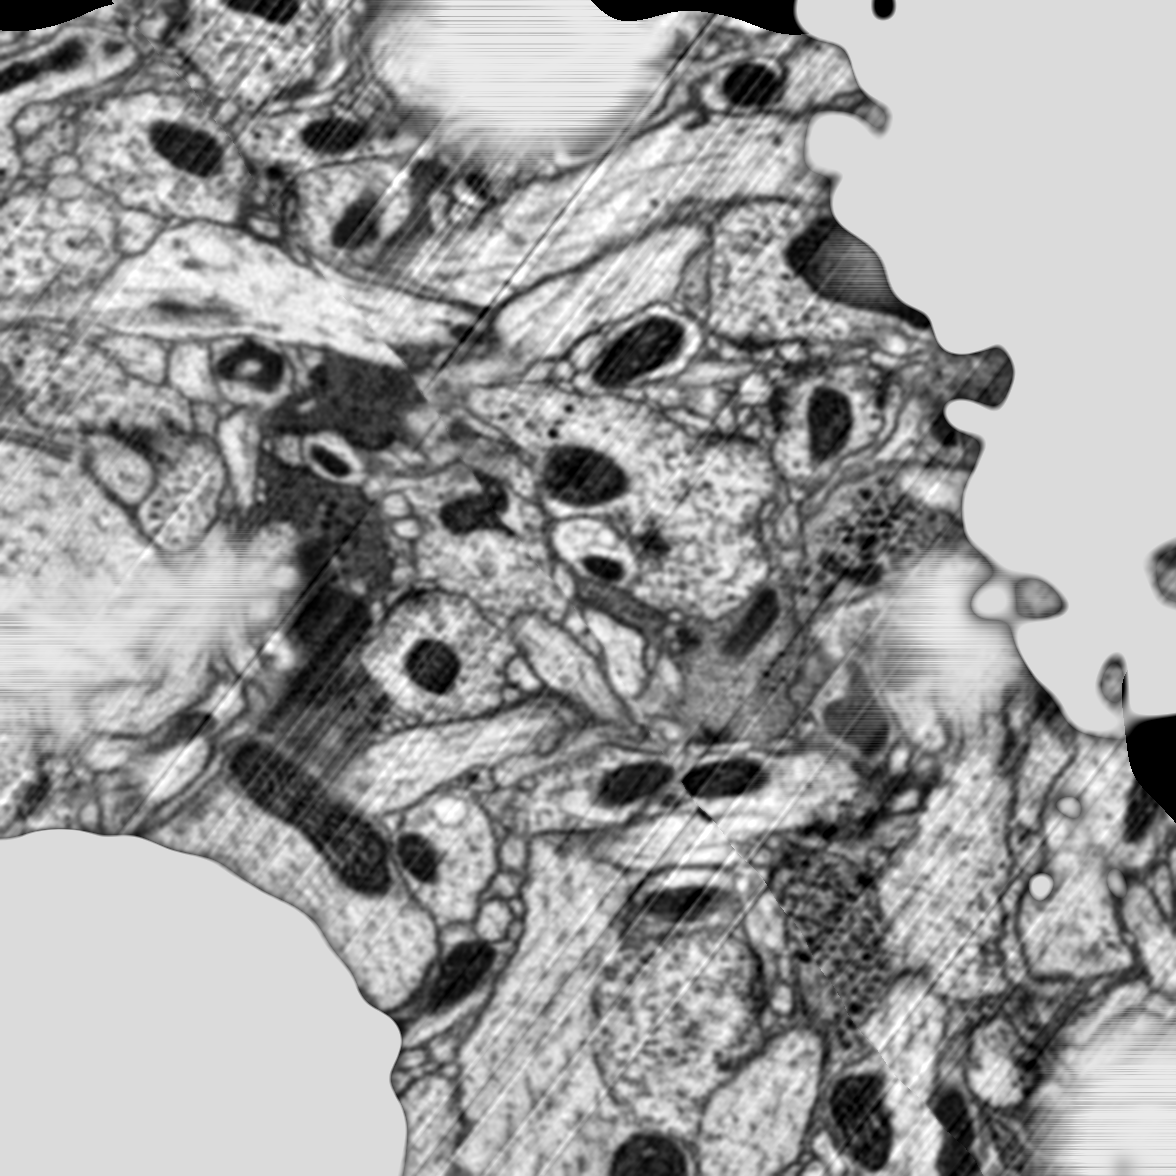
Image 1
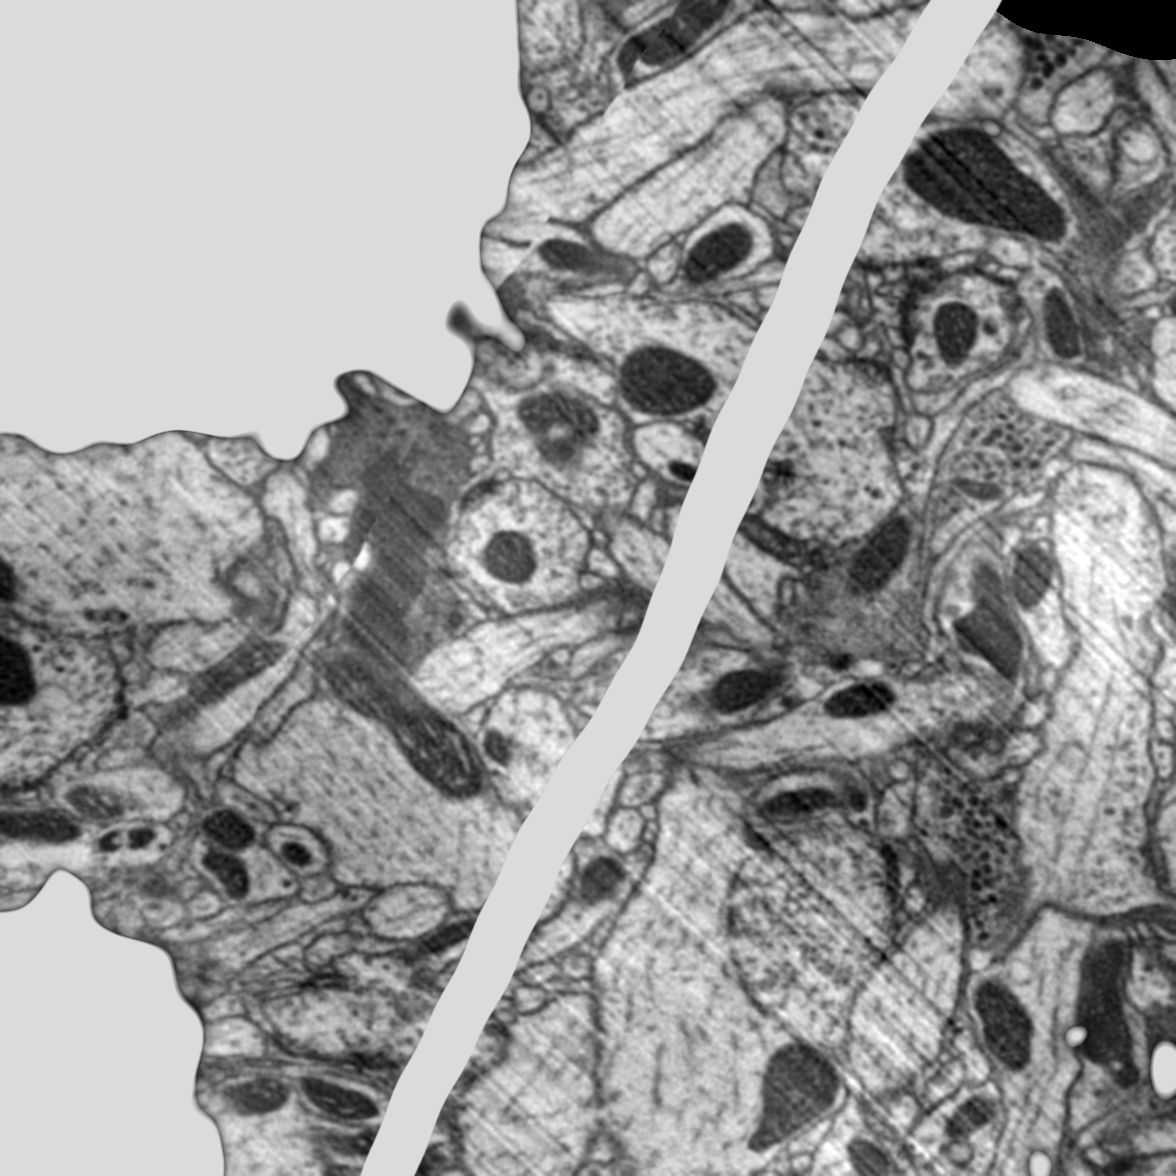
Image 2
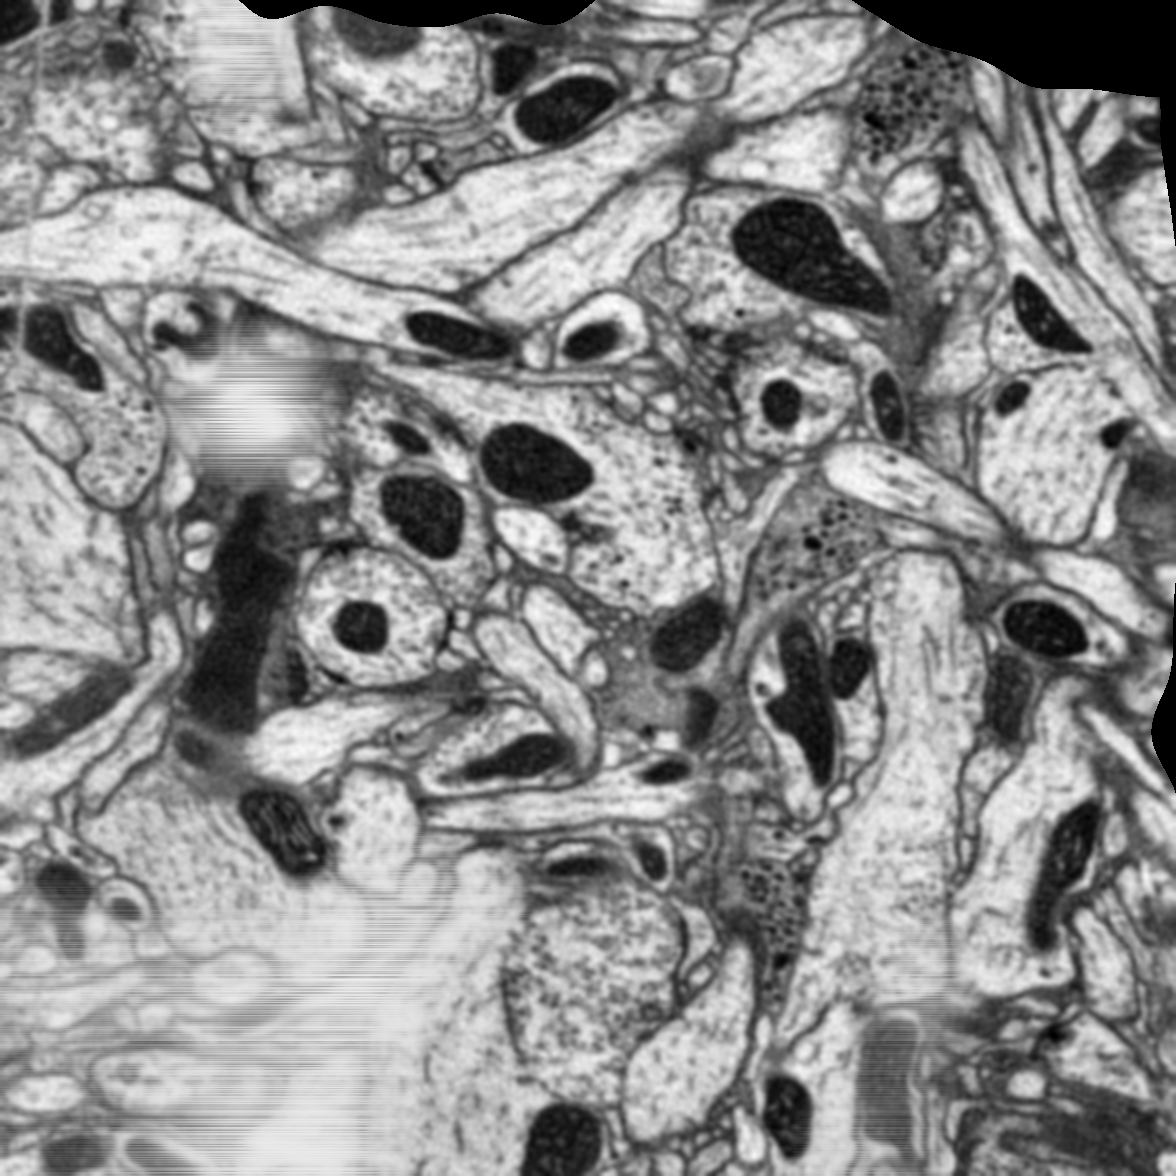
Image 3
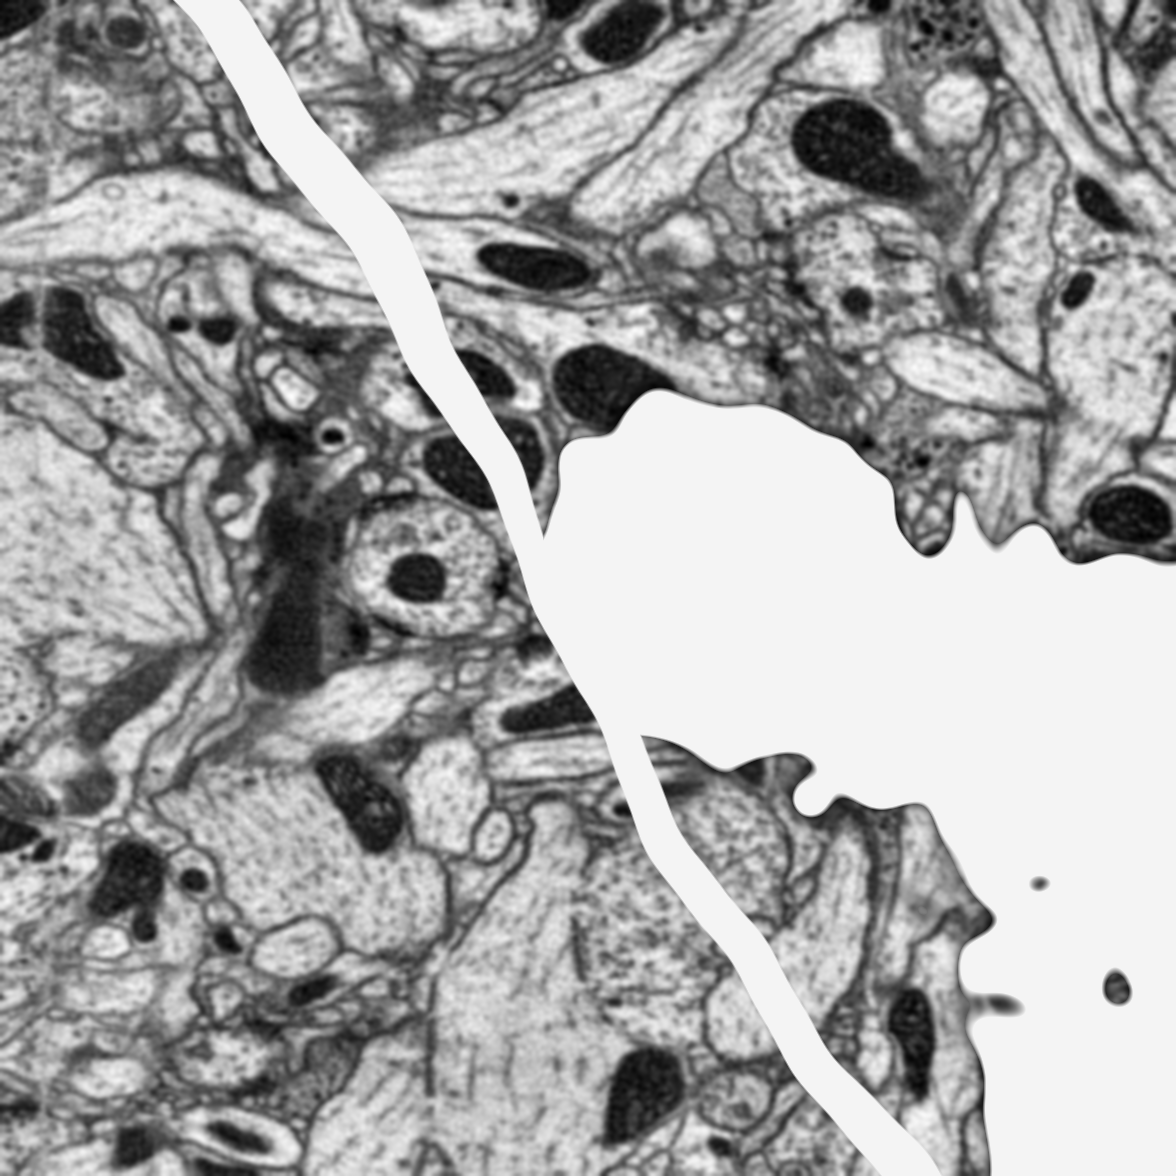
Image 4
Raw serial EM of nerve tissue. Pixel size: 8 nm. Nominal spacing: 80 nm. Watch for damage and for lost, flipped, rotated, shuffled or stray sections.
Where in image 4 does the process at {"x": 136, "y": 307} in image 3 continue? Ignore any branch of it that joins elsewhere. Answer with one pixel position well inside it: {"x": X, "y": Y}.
{"x": 137, "y": 275}

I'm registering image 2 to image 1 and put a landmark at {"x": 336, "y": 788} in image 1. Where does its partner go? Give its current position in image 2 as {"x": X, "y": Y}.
{"x": 424, "y": 684}

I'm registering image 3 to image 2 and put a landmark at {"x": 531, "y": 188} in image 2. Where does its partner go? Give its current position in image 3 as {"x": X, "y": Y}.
{"x": 416, "y": 233}

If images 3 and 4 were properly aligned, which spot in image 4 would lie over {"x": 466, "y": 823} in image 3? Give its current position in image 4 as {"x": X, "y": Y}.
{"x": 539, "y": 768}

